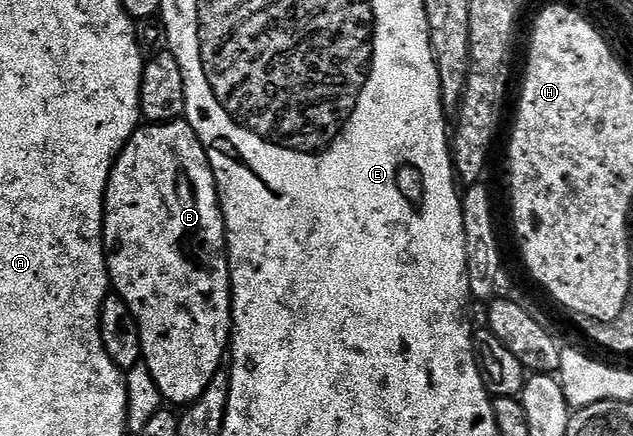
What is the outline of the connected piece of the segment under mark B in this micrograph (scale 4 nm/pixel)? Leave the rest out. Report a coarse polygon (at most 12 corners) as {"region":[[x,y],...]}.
{"region":[[186,119],[111,165],[110,283],[160,397],[229,348],[231,270]]}

